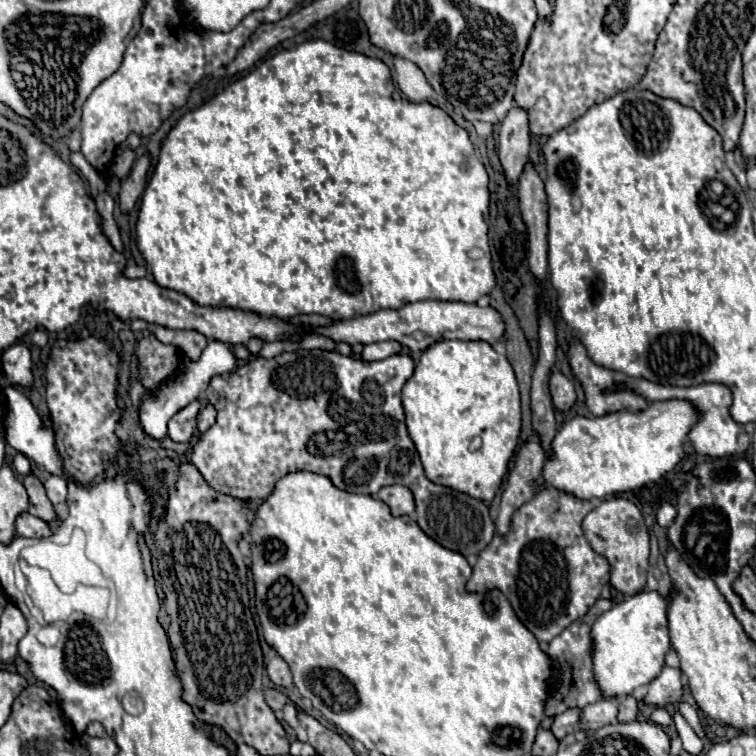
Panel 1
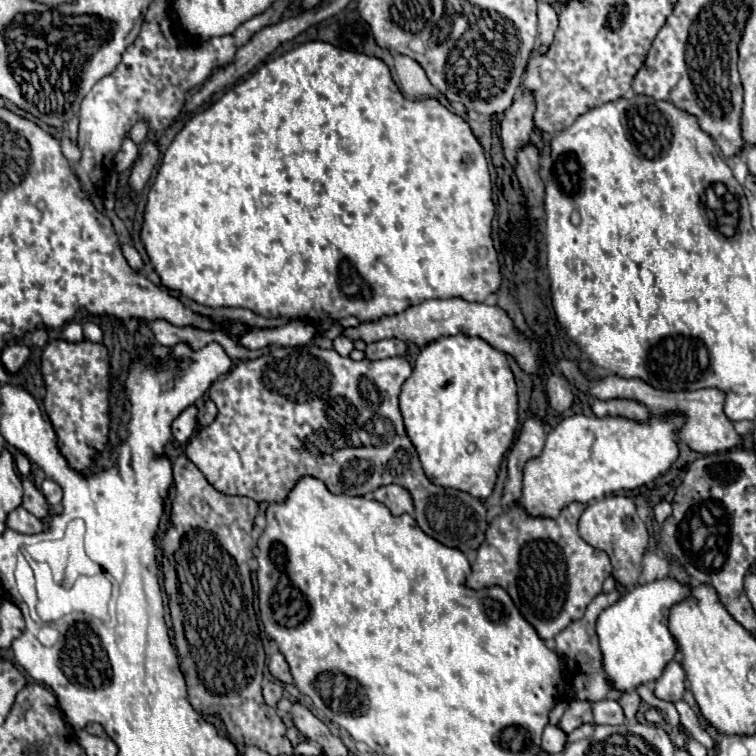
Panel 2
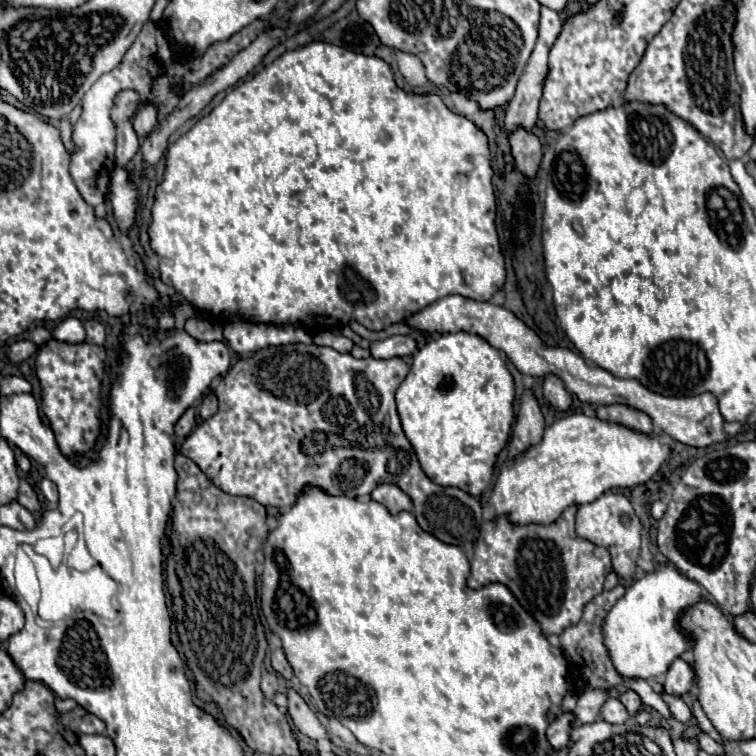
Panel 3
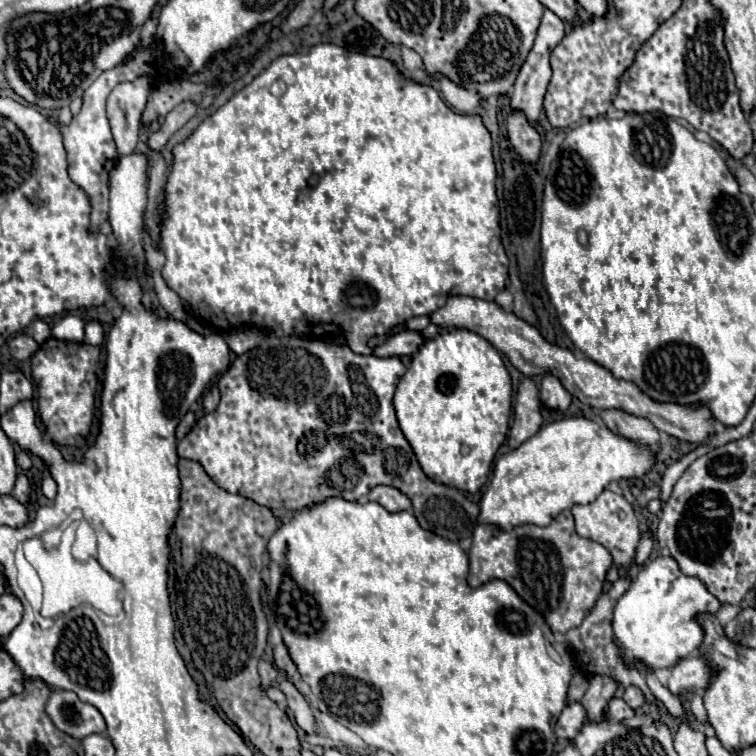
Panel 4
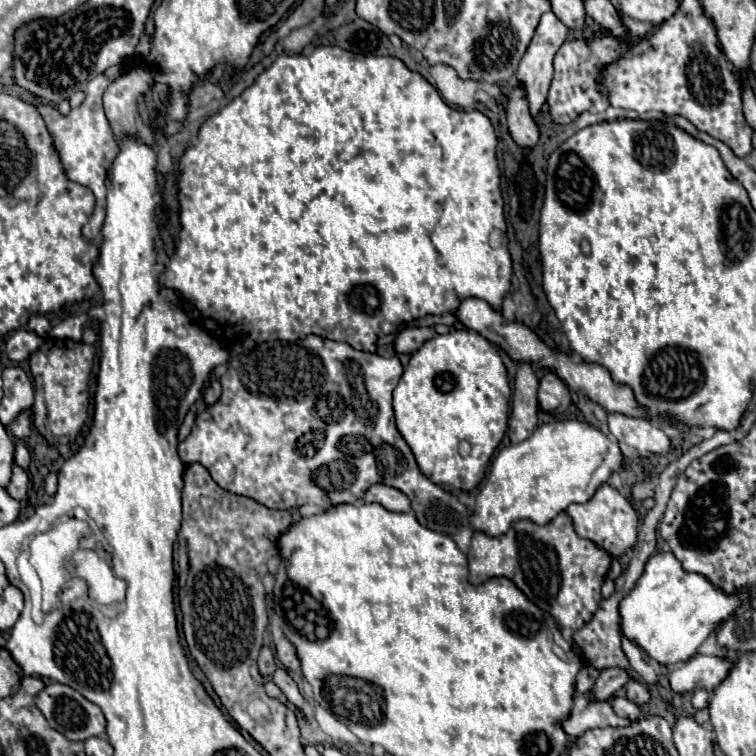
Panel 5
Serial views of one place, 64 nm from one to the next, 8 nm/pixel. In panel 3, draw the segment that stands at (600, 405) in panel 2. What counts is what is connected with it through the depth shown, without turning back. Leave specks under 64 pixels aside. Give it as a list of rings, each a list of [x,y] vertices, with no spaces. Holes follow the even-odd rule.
[[[622,404],[598,406],[596,416],[604,422],[620,424],[620,426],[626,426],[626,428],[642,432],[642,434],[654,434],[654,424],[652,424],[650,416],[646,416],[644,412],[630,408],[630,406],[622,406]]]

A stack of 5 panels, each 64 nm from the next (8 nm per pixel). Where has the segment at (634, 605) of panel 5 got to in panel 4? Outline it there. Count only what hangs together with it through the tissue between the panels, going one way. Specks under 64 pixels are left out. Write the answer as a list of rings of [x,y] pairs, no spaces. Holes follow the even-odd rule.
[[[658,556],[644,564],[628,592],[614,608],[614,640],[622,650],[622,660],[638,670],[640,662],[650,668],[670,668],[678,660],[694,652],[704,640],[704,628],[698,622],[700,614],[716,614],[722,608],[720,600],[708,592],[704,582],[682,574],[672,556]]]

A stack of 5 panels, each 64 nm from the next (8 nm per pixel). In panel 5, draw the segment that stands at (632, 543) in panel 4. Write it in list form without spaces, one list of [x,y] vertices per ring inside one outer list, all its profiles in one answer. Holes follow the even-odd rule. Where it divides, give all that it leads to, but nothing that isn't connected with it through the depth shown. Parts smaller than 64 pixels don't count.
[[[602,484],[588,502],[584,502],[584,504],[570,504],[566,508],[566,514],[572,518],[574,530],[576,530],[576,534],[580,538],[592,540],[596,546],[604,548],[610,556],[614,554],[614,558],[618,558],[620,554],[624,554],[636,542],[636,534],[638,534],[638,516],[636,516],[636,510],[610,484]]]

